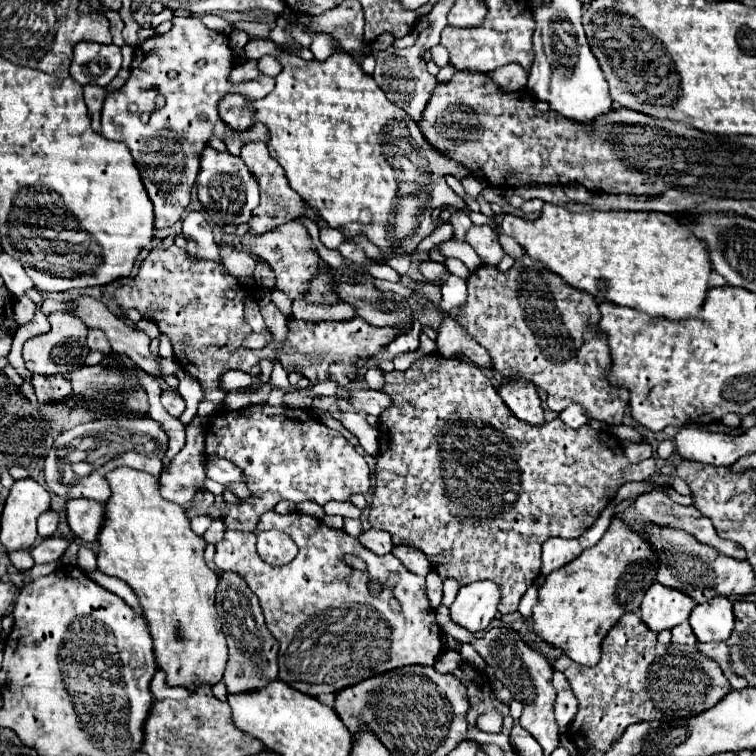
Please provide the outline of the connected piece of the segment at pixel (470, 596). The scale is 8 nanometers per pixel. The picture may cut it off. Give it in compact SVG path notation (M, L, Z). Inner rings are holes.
M484 579L480 583L468 583L460 587L456 601L450 605L452 621L468 629L470 633L482 631L490 625L498 611L498 583Z

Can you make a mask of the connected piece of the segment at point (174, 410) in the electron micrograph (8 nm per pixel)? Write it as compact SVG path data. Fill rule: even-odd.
M170 389L162 391L162 405L172 417L180 417L184 413L184 399L180 397L178 391L170 391Z

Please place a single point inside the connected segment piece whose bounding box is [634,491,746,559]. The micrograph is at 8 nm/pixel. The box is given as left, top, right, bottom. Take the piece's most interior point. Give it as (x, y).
(656, 507)

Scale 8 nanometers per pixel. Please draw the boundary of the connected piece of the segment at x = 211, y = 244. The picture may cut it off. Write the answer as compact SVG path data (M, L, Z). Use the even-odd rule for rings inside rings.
M188 211L182 221L182 235L188 239L188 253L198 259L212 259L222 263L220 245L214 241L210 223L204 217L204 211Z

